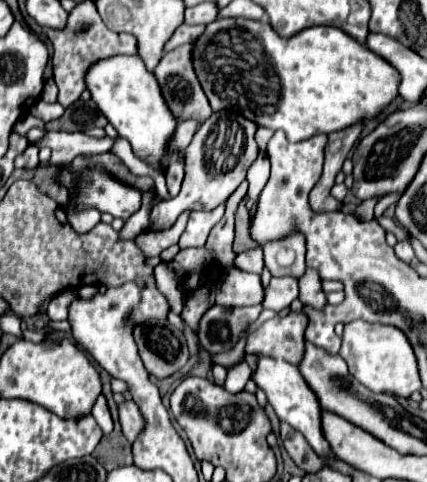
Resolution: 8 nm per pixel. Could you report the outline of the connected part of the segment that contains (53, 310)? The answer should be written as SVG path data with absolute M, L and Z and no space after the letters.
M65 290L61 294L57 294L47 308L47 316L51 320L67 320L69 318L69 304L77 298L77 294L73 290Z

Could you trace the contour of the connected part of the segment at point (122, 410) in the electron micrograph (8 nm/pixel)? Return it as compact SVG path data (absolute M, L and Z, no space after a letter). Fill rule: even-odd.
M129 396L123 402L119 402L117 408L119 408L119 422L125 438L129 442L135 442L139 430L143 430L143 416L139 414L139 408L135 406L135 402L131 402Z

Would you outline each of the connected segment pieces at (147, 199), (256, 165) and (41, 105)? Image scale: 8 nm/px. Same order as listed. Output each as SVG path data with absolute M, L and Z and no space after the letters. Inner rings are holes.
M145 192L145 194L143 194L143 206L141 206L141 210L135 212L135 214L125 222L125 228L121 230L121 238L123 238L123 240L135 240L143 230L147 230L153 196L155 196L153 192Z
M259 154L257 160L251 164L251 168L247 170L247 180L249 180L249 194L251 194L251 200L247 202L247 210L251 210L255 198L259 198L261 194L261 188L267 184L267 178L269 178L269 162L267 162L267 154Z
M39 100L39 102L31 108L31 114L37 116L37 118L41 118L43 122L61 118L63 112L65 112L65 108L63 108L61 104L57 104L57 102L55 102L55 104L47 104L47 102L43 102L43 100Z

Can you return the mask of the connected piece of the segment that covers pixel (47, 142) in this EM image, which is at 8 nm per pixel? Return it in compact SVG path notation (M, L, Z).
M47 132L35 142L35 146L51 148L53 164L69 164L79 154L103 154L113 146L113 138L91 138L81 132Z

